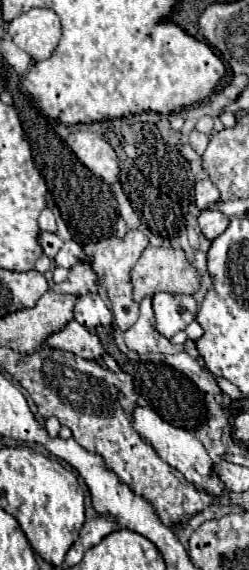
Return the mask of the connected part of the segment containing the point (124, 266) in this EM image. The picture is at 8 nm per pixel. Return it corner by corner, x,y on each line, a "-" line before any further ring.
131,231
123,241
119,241
117,237
111,239
103,239
97,243
89,243
85,245
85,253
89,255
89,261
93,265
93,269
99,275
99,281
105,285
107,295
113,303
113,315
115,315
115,325
125,331
129,325
133,325
133,321
137,321
137,313
139,313
139,303
133,301
131,297
131,285
129,285
129,273
133,269
133,265
137,263
137,257
143,253
143,249
149,245
149,241
145,241
145,235
141,231

